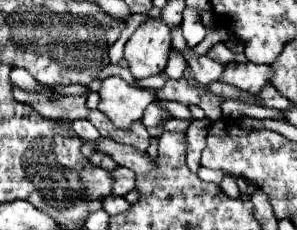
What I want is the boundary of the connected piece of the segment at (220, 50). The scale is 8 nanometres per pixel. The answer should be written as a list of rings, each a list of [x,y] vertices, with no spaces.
[[[218,43],[213,46],[207,53],[207,56],[215,61],[223,64],[231,62],[231,60],[247,60],[244,53],[233,53],[229,50],[224,43]]]

